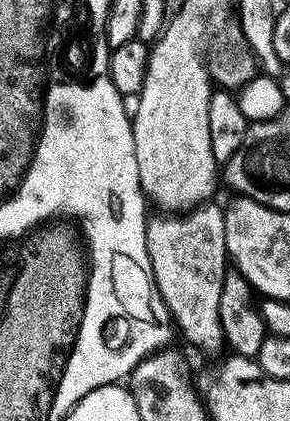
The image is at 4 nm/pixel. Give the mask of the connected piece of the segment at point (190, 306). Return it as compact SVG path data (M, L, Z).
M204 203L182 215L152 216L147 223L147 250L151 274L155 277L155 287L158 300L165 303L171 313L171 319L176 330L183 332L183 337L191 345L204 349L207 353L215 353L224 348L225 338L221 327L221 287L223 279L229 272L229 258L225 247L224 206Z

